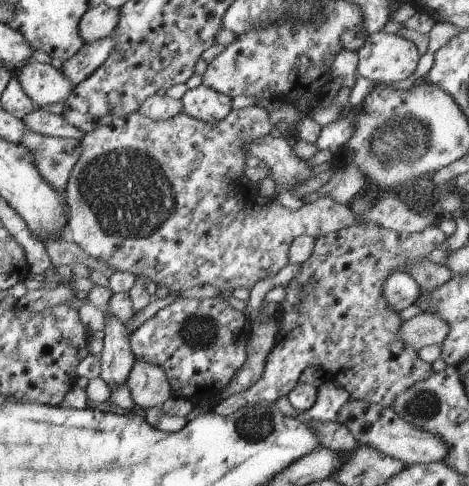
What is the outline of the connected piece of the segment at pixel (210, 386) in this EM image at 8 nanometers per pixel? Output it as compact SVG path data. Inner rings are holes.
M219 295L202 300L177 299L159 309L130 334L129 350L133 354L133 360L151 362L163 370L170 386L171 397L184 398L194 406L201 400L217 396L243 366L248 328L249 317L246 313L234 310Z

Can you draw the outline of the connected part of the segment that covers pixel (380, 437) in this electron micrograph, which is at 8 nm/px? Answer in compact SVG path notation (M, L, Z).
M349 398L337 414L335 414L335 425L345 424L350 435L361 445L374 447L375 450L399 460L404 465L429 464L439 462L447 454L447 446L443 440L439 440L434 434L423 432L411 424L407 424L403 418L399 418L391 408L383 408L379 404L369 404L363 400Z

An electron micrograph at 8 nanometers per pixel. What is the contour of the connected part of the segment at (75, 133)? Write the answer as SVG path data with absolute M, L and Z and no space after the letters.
M39 109L27 112L21 118L21 122L29 128L29 132L39 134L39 136L74 138L79 141L85 133L67 124L61 115L49 114Z

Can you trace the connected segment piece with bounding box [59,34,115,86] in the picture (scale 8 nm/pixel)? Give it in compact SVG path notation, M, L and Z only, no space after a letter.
M113 35L106 36L101 40L83 43L81 48L71 55L71 58L61 62L60 71L65 75L67 82L71 82L71 86L77 86L79 82L83 82L84 78L99 68L108 54L111 54L115 46Z

